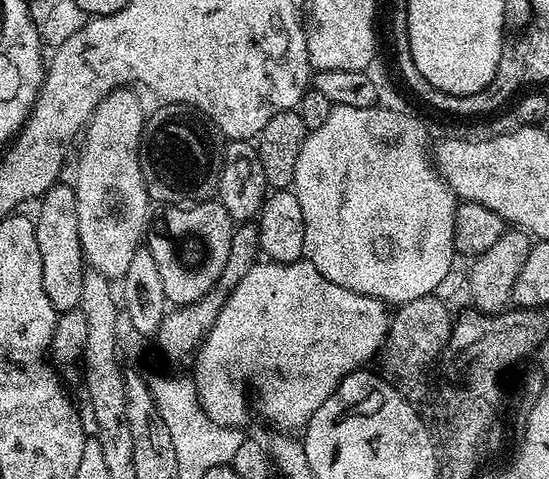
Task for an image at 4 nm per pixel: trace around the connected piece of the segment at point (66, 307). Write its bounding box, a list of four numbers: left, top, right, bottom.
[34,182,86,313]

